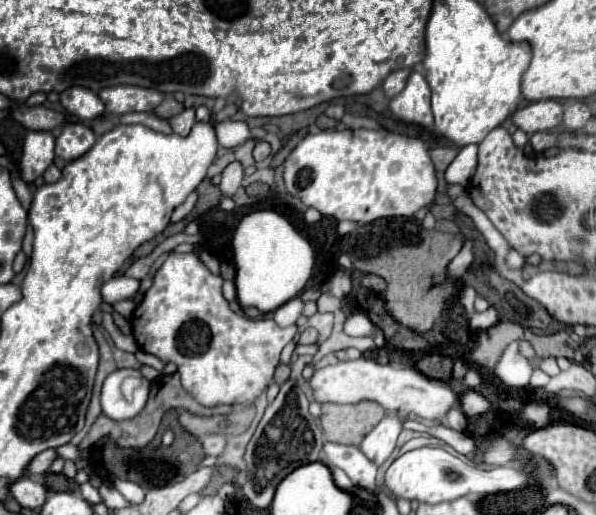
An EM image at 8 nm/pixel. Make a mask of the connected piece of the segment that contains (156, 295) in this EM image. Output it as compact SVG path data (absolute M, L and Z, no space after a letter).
M171 252L163 266L157 270L153 286L145 292L141 304L131 316L133 338L141 350L157 356L163 364L175 362L181 370L183 388L201 404L201 406L219 406L219 404L241 404L249 406L253 400L265 392L273 380L273 372L279 364L279 354L285 344L289 344L297 332L297 326L281 328L271 318L251 320L239 316L229 308L229 302L221 294L223 278L207 270L197 254L179 254Z

